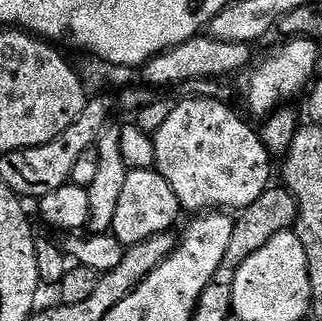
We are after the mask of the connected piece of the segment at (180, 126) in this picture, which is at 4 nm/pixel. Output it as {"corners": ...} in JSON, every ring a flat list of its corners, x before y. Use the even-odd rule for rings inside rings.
{"corners":[[188,98,182,104,179,102,173,104,171,114,167,118,167,122,163,122,163,126,159,126,159,130,153,136,155,142,155,171,163,178,167,178,167,186,171,186,171,190,175,190,175,198,179,198,182,209,193,211,193,214,201,214,206,210,240,210,251,206,251,202,255,202,255,198,259,198,259,194,263,194,271,186,269,180,269,160,271,153,265,149,265,143,262,142,258,129,252,128,249,124,244,124,231,109,225,104,220,104,217,98]]}

